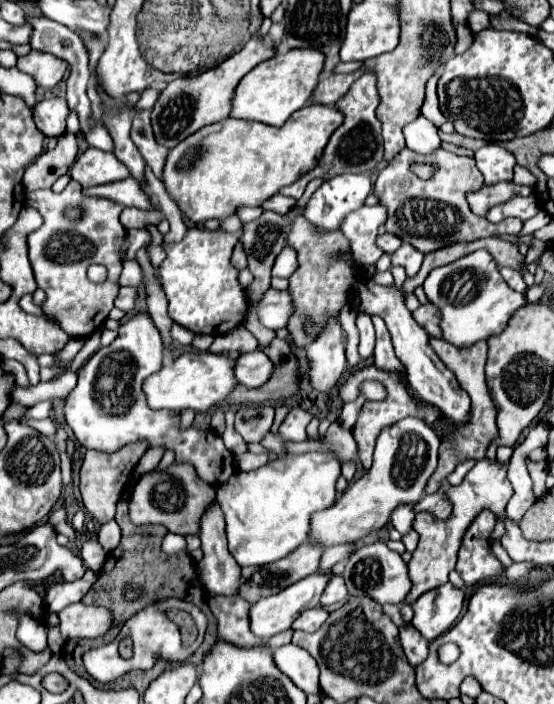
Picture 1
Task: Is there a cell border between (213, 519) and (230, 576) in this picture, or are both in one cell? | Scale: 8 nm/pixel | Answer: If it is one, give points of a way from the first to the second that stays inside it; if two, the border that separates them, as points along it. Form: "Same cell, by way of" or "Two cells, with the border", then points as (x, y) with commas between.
Same cell, by way of (219, 548)

